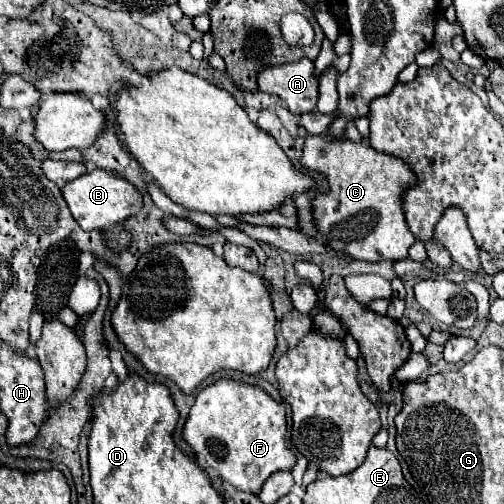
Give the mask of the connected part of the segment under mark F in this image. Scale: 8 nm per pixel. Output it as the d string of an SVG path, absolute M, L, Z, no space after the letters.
M221 378L197 394L195 406L183 428L183 438L197 456L219 472L237 490L257 494L263 482L279 470L291 470L297 456L287 448L285 406L275 402L263 388L231 378Z

